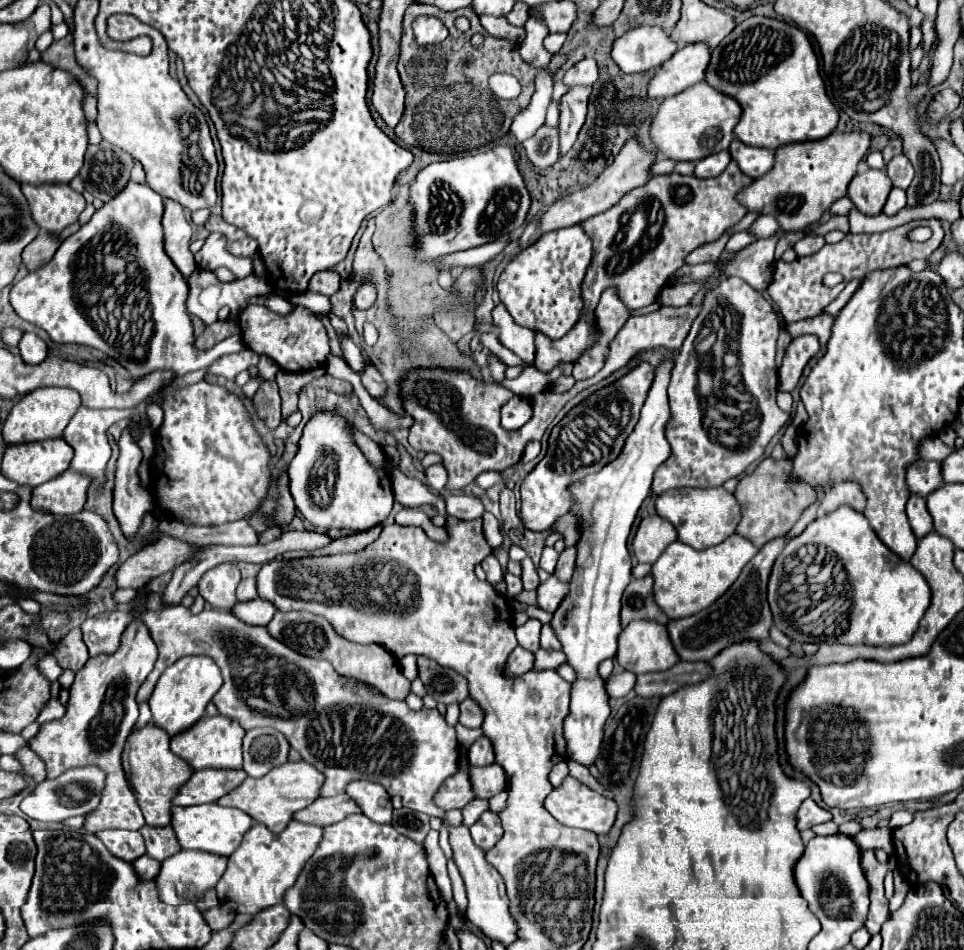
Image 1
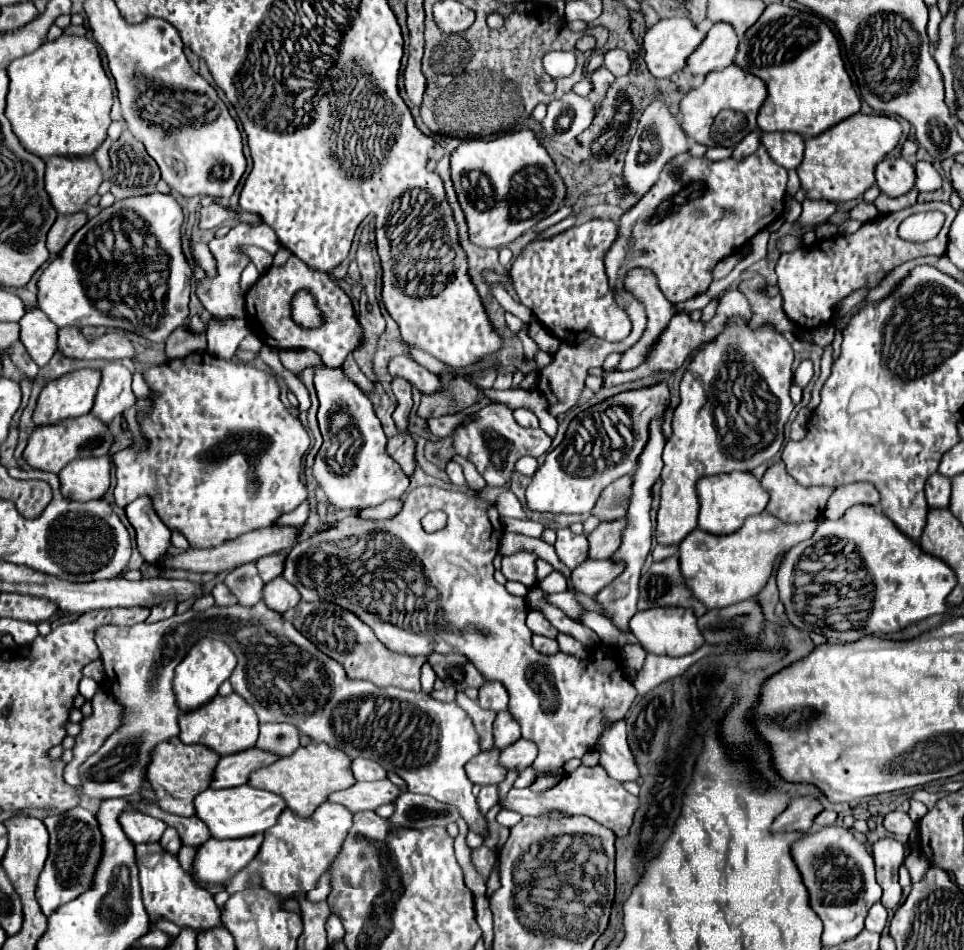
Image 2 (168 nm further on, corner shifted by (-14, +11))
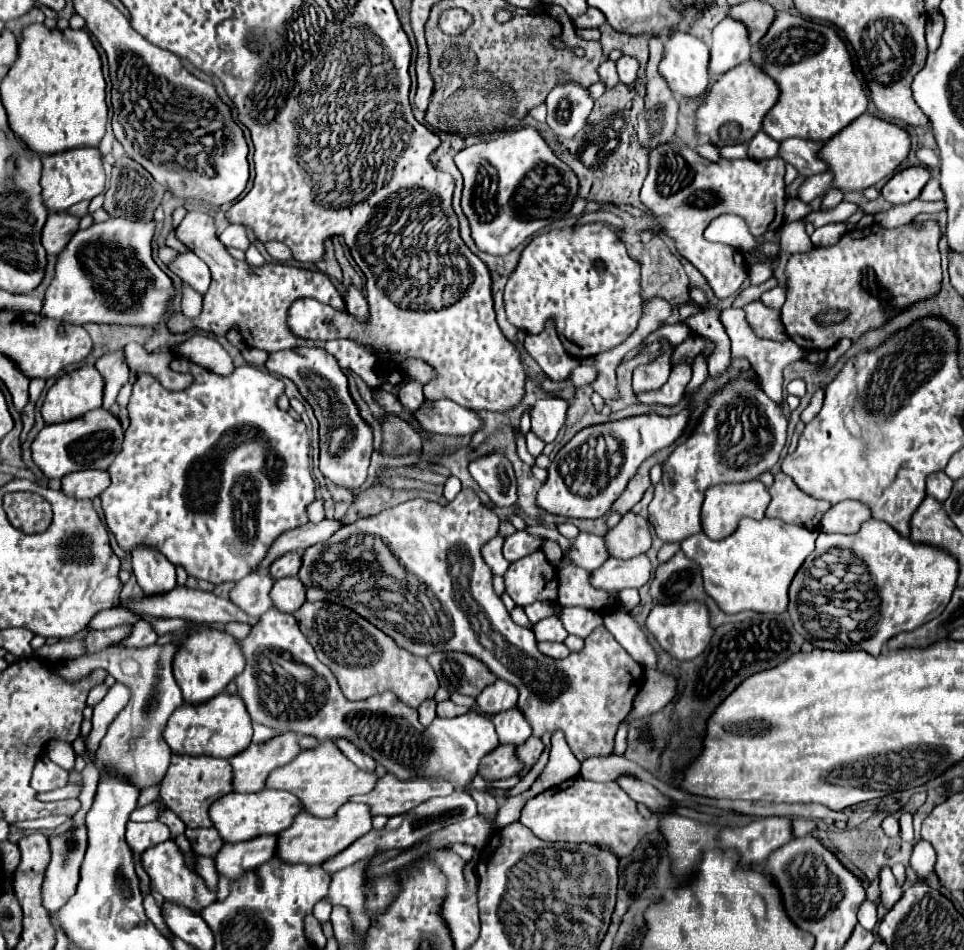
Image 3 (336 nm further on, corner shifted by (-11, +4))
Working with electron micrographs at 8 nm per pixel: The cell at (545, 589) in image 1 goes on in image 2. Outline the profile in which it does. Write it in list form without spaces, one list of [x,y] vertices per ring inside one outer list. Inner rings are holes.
[[[586,560],[578,568],[572,570],[572,582],[580,594],[596,596],[602,588],[606,588],[616,576],[624,570],[622,562],[614,560]]]

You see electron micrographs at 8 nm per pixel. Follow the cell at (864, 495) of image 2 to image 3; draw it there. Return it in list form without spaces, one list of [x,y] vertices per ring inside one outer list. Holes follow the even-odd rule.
[[[841,501],[833,505],[821,519],[821,529],[825,533],[853,533],[859,531],[859,525],[871,517],[869,507],[861,501]]]

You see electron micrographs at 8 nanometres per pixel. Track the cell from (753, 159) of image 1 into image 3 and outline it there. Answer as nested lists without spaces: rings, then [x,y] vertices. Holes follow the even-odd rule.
[[[785,139],[781,141],[781,147],[779,147],[779,157],[793,165],[799,175],[803,177],[809,177],[809,175],[815,175],[815,173],[823,173],[827,171],[825,163],[821,163],[817,159],[817,151],[821,149],[821,143],[815,143],[815,141],[807,141],[807,139]]]

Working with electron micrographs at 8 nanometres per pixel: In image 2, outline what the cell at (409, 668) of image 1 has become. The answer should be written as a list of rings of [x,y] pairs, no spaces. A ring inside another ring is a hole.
[[[426,662],[424,668],[422,668],[422,690],[424,690],[426,694],[432,694],[434,682],[436,682],[436,674],[434,674],[432,666]]]

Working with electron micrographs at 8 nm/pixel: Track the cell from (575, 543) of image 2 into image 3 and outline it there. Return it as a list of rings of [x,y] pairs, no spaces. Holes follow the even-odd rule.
[[[579,533],[579,537],[565,551],[565,559],[585,571],[595,571],[607,561],[607,557],[603,537],[591,533]]]

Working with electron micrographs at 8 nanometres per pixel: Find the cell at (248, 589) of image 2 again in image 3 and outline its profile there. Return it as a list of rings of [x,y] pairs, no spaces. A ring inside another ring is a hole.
[[[249,573],[247,577],[235,583],[235,587],[229,593],[229,599],[247,615],[259,617],[273,607],[269,599],[271,587],[273,587],[273,579],[267,573]]]

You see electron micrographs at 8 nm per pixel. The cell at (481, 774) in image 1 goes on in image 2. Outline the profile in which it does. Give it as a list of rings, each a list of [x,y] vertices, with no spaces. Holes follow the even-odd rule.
[[[518,740],[514,744],[510,744],[510,748],[504,748],[500,754],[500,764],[508,770],[518,770],[522,772],[524,768],[528,768],[538,756],[538,748],[532,740]]]

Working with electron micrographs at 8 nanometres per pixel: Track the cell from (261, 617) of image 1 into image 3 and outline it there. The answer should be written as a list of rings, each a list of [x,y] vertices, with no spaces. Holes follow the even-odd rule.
[[[285,577],[273,583],[271,589],[273,605],[283,613],[295,613],[305,603],[305,587],[297,577]]]

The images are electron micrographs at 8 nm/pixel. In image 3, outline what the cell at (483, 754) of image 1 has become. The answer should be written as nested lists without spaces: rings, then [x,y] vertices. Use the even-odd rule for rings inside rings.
[[[519,709],[503,711],[491,717],[495,731],[499,735],[499,743],[503,745],[521,745],[531,737],[531,725],[525,721]]]

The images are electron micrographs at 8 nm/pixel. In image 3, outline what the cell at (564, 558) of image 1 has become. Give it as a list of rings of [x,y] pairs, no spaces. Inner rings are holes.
[[[629,511],[621,517],[621,521],[613,529],[607,531],[603,539],[609,557],[631,559],[643,555],[651,547],[649,523],[641,515]]]

